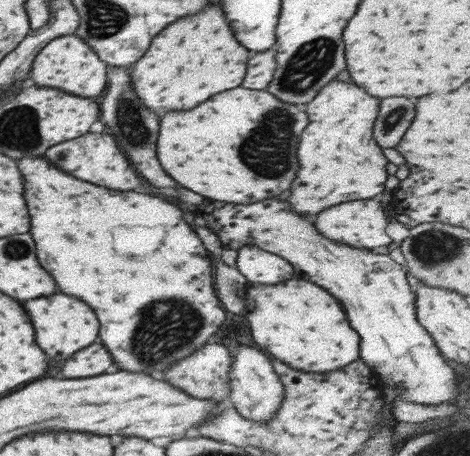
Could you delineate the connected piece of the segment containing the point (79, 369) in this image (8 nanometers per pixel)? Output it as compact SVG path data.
M100 342L90 344L84 350L78 350L78 354L72 354L62 370L60 376L62 378L86 378L86 376L98 376L104 374L106 368L110 366L110 356L106 354L106 350L102 348Z

